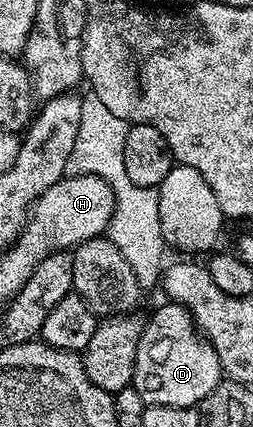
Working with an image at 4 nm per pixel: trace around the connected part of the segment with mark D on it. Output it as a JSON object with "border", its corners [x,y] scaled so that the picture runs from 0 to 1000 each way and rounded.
{"border":[[[644,707],[644,714],[636,714],[597,742],[589,738],[577,742],[565,763],[565,780],[557,782],[557,801],[542,801],[542,848],[534,850],[534,864],[526,867],[526,906],[542,913],[542,923],[557,923],[569,946],[601,946],[605,951],[731,951],[735,956],[767,956],[798,946],[814,927],[862,904],[877,888],[885,888],[881,859],[866,855],[866,841],[842,820],[842,810],[818,796],[814,787],[775,768],[767,745],[747,738],[719,712],[704,707]]]}

